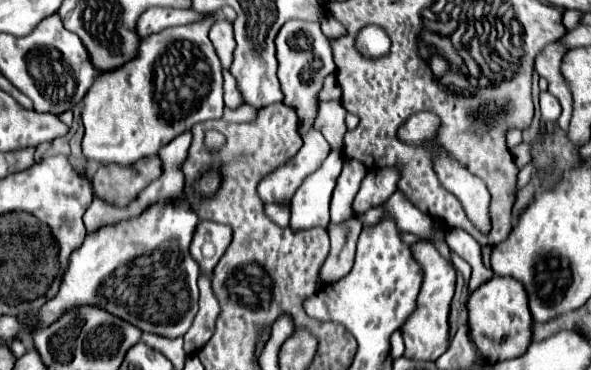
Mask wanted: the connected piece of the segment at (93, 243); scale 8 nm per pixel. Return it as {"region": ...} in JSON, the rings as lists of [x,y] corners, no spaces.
{"region":[[[182,199],[180,203],[154,203],[136,219],[102,227],[88,235],[84,243],[70,253],[70,263],[58,293],[46,301],[42,309],[24,313],[24,317],[36,317],[36,321],[22,327],[16,339],[22,341],[24,337],[32,337],[38,329],[58,321],[62,313],[82,305],[106,309],[148,333],[164,337],[186,335],[198,311],[196,279],[200,269],[188,253],[196,225],[198,215],[192,213],[186,199]]]}

